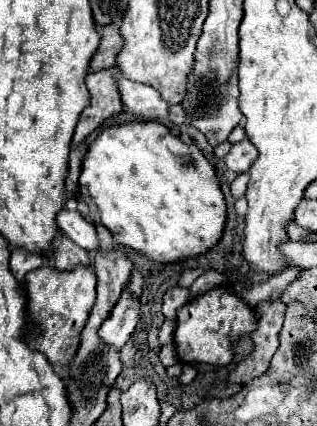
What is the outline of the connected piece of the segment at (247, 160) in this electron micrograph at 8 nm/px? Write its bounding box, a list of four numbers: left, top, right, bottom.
[225,138,259,174]

